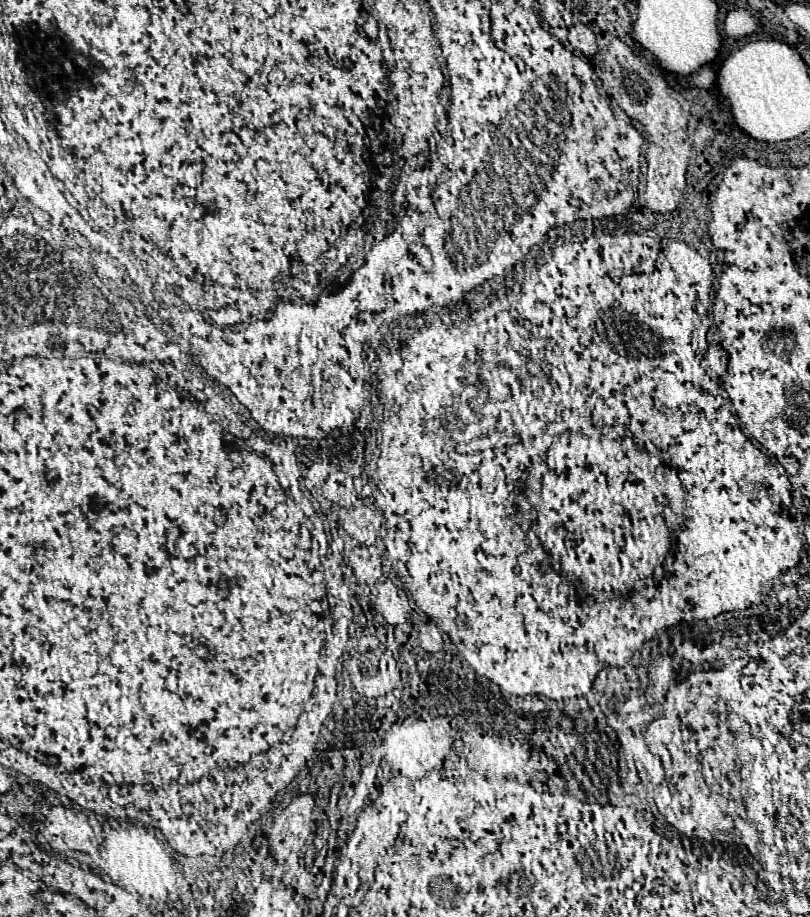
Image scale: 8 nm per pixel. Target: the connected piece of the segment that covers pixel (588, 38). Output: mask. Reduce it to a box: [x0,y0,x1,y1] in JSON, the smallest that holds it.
[567,23,599,57]

